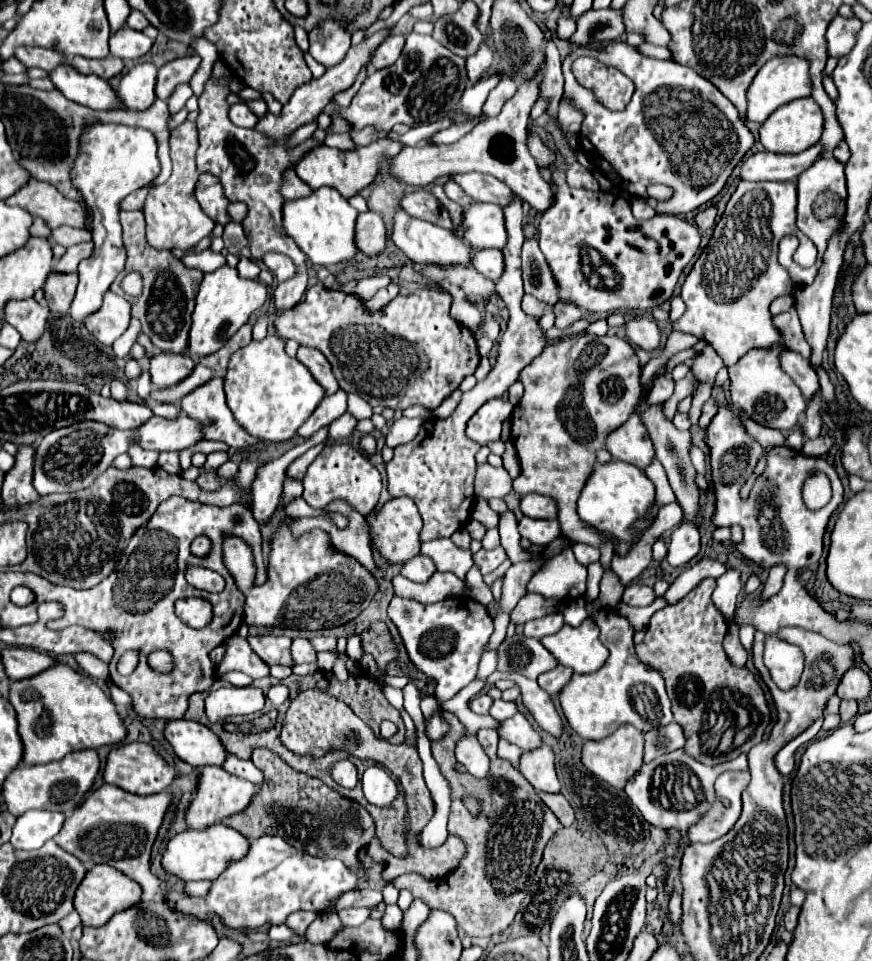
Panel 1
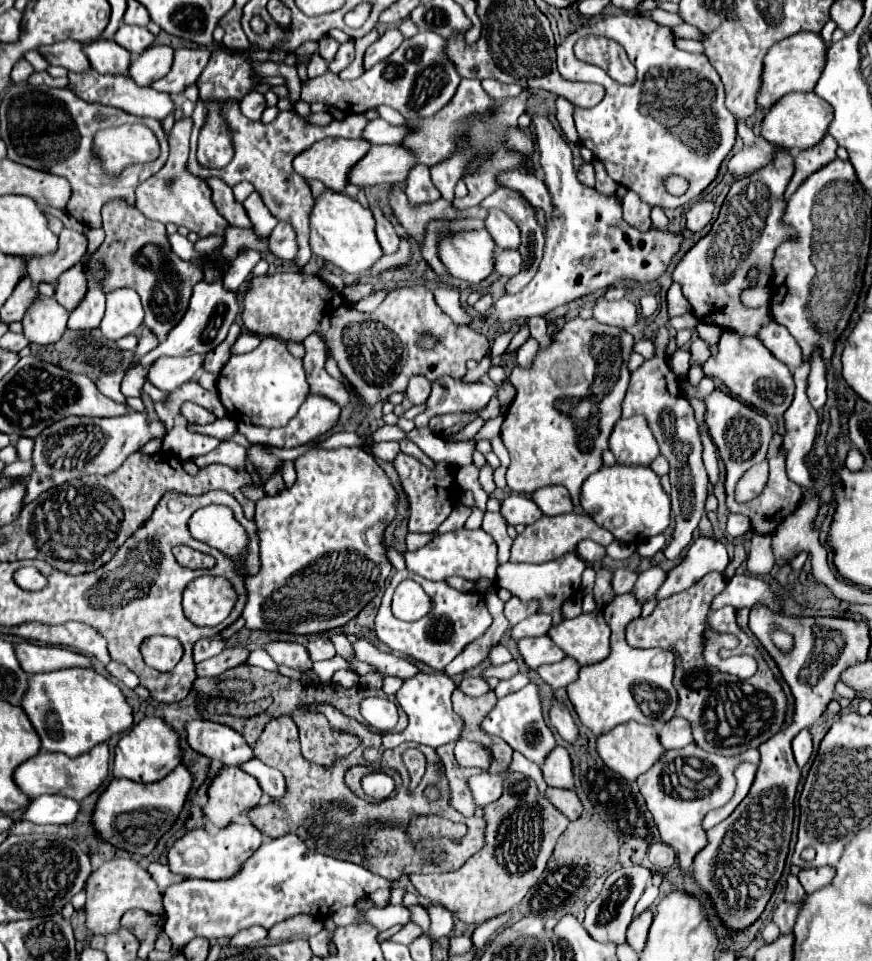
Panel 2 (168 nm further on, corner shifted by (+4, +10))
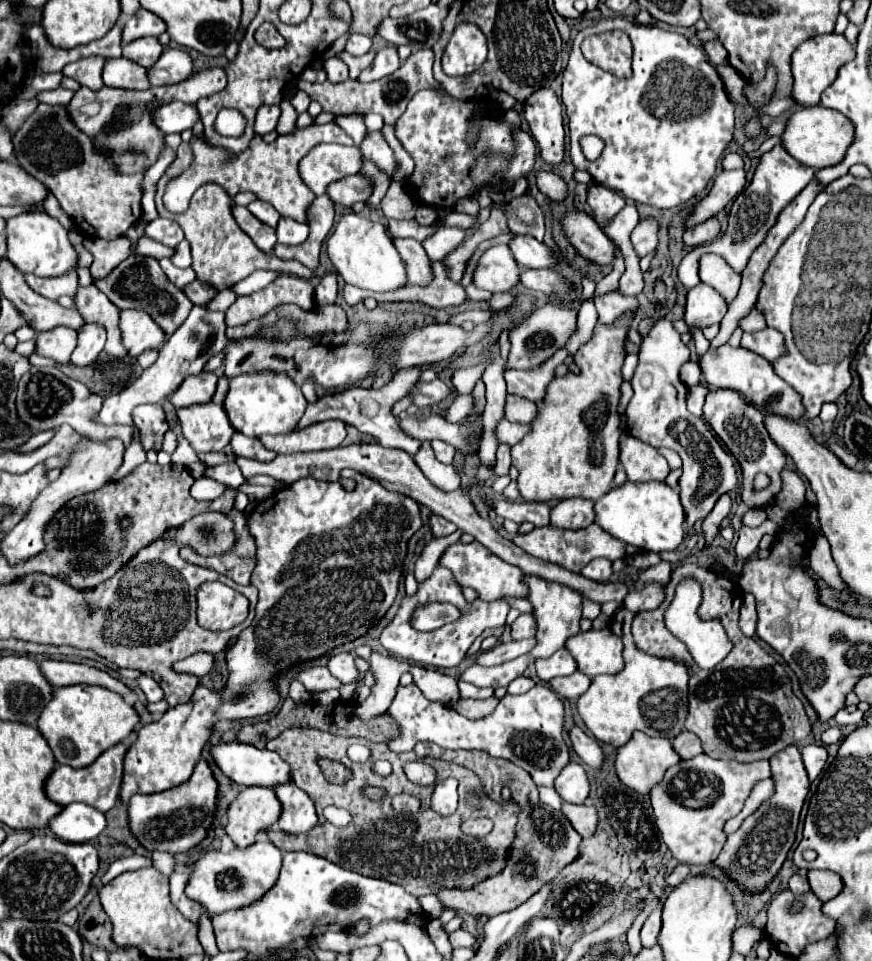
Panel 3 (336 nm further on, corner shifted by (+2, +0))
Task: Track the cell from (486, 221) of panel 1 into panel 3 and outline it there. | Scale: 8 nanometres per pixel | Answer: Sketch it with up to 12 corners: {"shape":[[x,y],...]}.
{"shape":[[512,236],[508,248],[522,268],[554,268],[558,250],[532,236]]}

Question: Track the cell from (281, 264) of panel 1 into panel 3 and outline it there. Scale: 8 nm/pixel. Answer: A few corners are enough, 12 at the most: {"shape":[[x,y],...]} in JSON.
{"shape":[[280,218],[276,234],[280,244],[302,244],[308,226]]}

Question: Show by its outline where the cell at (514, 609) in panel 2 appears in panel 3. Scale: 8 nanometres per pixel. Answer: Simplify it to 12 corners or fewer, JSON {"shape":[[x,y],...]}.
{"shape":[[520,614],[510,628],[514,640],[532,638],[536,622]]}

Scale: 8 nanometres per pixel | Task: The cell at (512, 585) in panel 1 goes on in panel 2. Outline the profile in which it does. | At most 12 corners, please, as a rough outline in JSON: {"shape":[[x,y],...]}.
{"shape":[[588,514],[542,516],[514,538],[510,562],[542,564],[584,538],[614,536]]}

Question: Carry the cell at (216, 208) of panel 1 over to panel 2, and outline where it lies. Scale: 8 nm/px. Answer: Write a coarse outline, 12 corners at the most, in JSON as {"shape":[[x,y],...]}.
{"shape":[[208,178],[218,212],[238,228],[252,222],[232,188],[218,178]]}

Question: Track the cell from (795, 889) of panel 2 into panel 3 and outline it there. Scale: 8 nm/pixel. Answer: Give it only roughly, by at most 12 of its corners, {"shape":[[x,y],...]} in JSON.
{"shape":[[798,874],[790,878],[794,894],[804,894],[810,890],[806,876]]}

